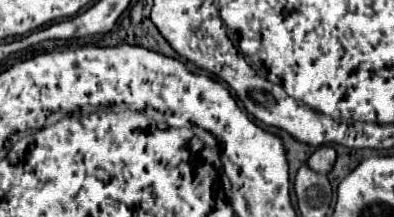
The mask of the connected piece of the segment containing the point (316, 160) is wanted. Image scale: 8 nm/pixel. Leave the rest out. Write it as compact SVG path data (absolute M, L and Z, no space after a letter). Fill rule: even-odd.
M321 146L321 148L317 148L311 156L309 156L309 160L307 160L307 164L309 164L309 168L311 170L315 170L315 172L319 172L319 174L329 174L331 172L331 168L333 168L333 164L335 164L335 150L331 148L331 146Z

